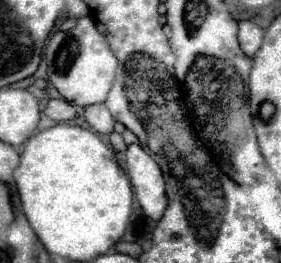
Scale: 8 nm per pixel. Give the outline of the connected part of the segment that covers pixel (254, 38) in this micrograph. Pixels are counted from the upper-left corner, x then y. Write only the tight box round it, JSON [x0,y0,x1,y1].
[239,22,263,56]

